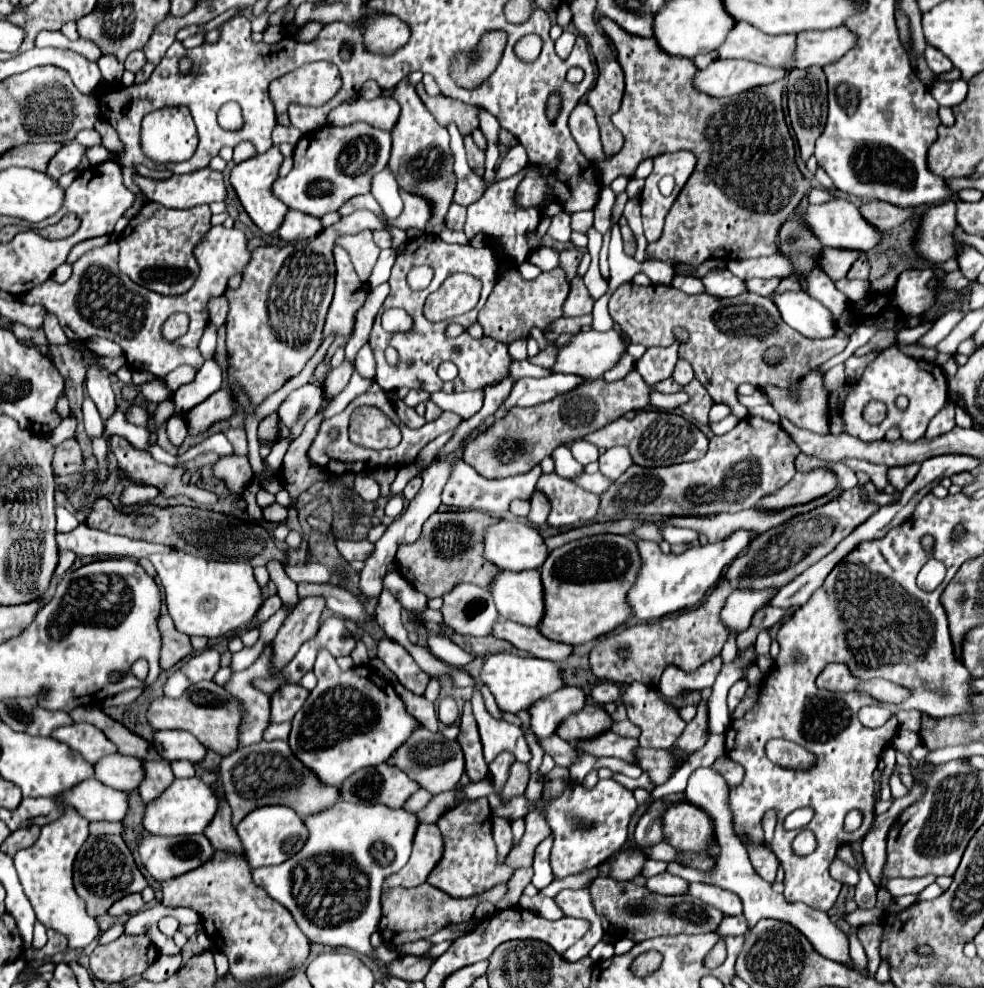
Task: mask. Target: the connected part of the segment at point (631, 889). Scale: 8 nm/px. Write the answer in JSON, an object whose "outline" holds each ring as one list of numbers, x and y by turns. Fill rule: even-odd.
{"outline":[[595,878,591,888,591,900,597,914,601,916,605,932,613,938,629,938,633,942,669,934,711,932,719,926,723,918,723,914,717,908,705,906,705,902,693,898,691,894,661,896,639,888,633,882,617,882,613,878]]}

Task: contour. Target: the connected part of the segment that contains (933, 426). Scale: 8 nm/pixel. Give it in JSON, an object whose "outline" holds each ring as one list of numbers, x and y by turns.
{"outline":[[947,402,947,406,929,422,929,428,925,432,927,438,935,438,939,434,949,432,955,426,955,404]]}

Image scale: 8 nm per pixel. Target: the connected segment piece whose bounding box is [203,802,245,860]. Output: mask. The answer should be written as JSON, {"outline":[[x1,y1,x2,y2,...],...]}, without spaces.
{"outline":[[219,802,219,810,213,818,213,822,203,832,215,850,221,850,225,854,237,854,245,860,245,852,241,850,241,840,237,838,237,830,231,824,231,808,227,802]]}

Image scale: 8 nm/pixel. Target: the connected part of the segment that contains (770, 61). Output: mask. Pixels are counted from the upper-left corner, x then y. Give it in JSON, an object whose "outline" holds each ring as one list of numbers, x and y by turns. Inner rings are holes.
{"outline":[[737,22,723,46,719,48,721,58,745,58,773,68,793,68,793,52,797,48,795,34,771,36,747,22]]}

